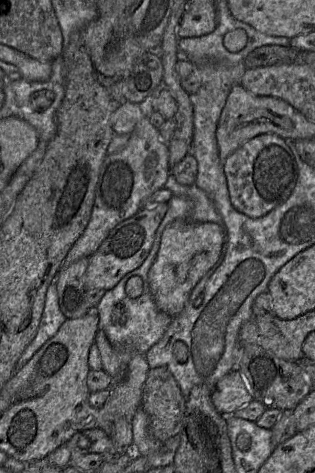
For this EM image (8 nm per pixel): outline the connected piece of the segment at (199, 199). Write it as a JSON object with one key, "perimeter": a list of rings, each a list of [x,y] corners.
{"perimeter":[[[170,173],[164,187],[170,190],[172,195],[184,197],[191,201],[188,220],[196,223],[213,222],[222,226],[225,232],[222,217],[216,210],[213,201],[195,184],[191,186],[181,185]]]}

